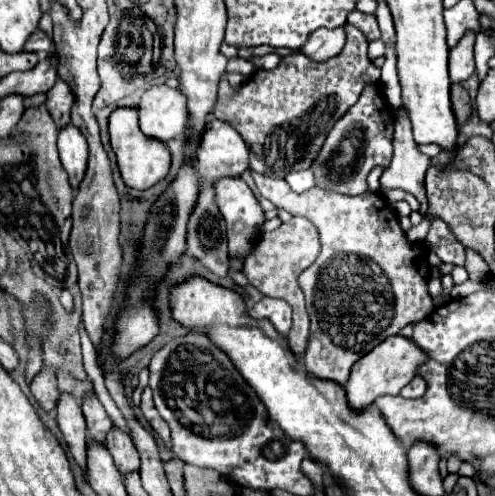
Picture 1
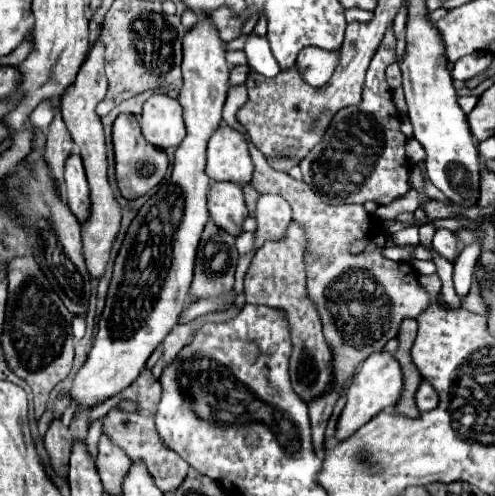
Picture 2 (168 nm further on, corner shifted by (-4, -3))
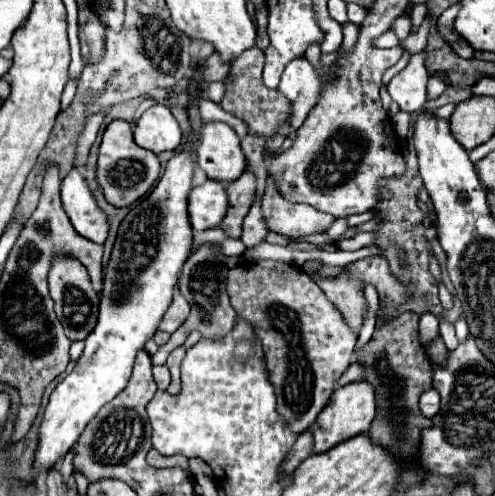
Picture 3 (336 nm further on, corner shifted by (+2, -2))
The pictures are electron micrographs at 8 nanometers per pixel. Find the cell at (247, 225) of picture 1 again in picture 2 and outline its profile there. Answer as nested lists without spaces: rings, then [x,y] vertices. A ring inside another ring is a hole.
[[[212,183],[208,191],[208,213],[216,227],[238,235],[248,215],[242,187],[236,183]]]

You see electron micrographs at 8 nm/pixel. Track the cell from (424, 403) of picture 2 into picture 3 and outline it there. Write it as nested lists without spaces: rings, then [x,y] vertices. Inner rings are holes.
[[[434,388],[426,390],[422,396],[420,396],[420,412],[428,418],[432,418],[436,412],[440,410],[440,396]]]

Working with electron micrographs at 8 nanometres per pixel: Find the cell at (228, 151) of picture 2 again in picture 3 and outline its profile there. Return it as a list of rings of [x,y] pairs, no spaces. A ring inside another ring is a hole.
[[[208,122],[200,130],[196,162],[210,180],[232,182],[246,170],[246,158],[236,132],[224,122]]]

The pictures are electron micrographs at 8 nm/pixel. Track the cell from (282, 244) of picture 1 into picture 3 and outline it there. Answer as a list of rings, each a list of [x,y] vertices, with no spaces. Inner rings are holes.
[[[274,260],[246,262],[228,272],[226,286],[234,310],[254,326],[262,340],[270,380],[276,388],[278,412],[300,434],[314,424],[316,416],[328,404],[338,378],[350,366],[358,336],[298,266]]]

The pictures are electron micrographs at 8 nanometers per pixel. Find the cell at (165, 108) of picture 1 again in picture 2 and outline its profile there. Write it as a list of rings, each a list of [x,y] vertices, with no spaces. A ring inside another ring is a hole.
[[[152,95],[144,103],[140,127],[144,139],[158,149],[178,147],[186,133],[180,103],[168,95]]]

